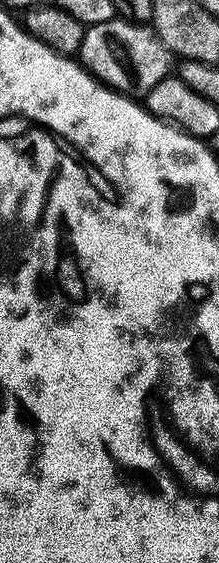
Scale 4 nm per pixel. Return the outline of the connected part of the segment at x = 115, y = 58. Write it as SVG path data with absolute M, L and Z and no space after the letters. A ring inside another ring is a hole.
M121 17L87 27L84 33L84 45L80 45L77 58L82 68L93 79L135 101L145 100L146 95L152 93L156 85L160 85L160 81L171 78L176 67L175 56L170 54L164 41L160 41L153 26L132 23Z

